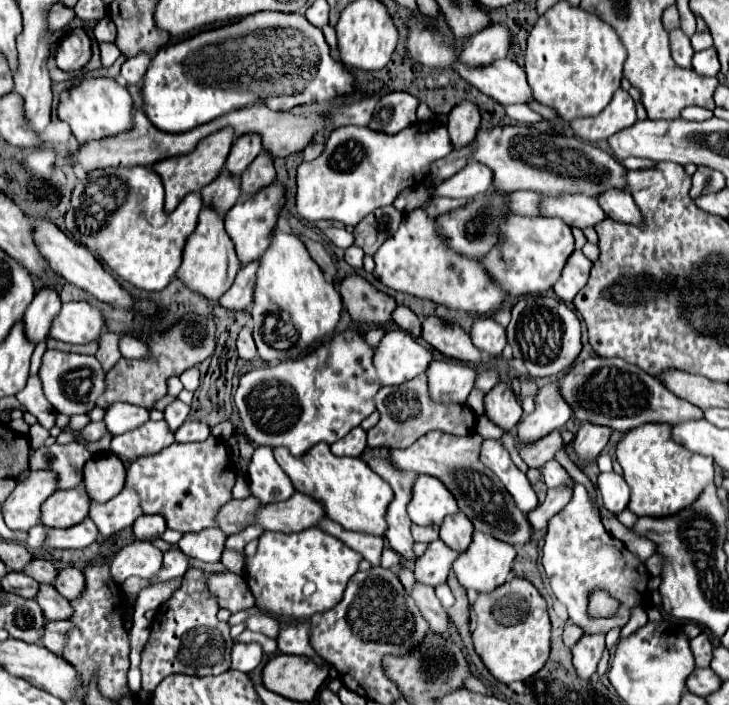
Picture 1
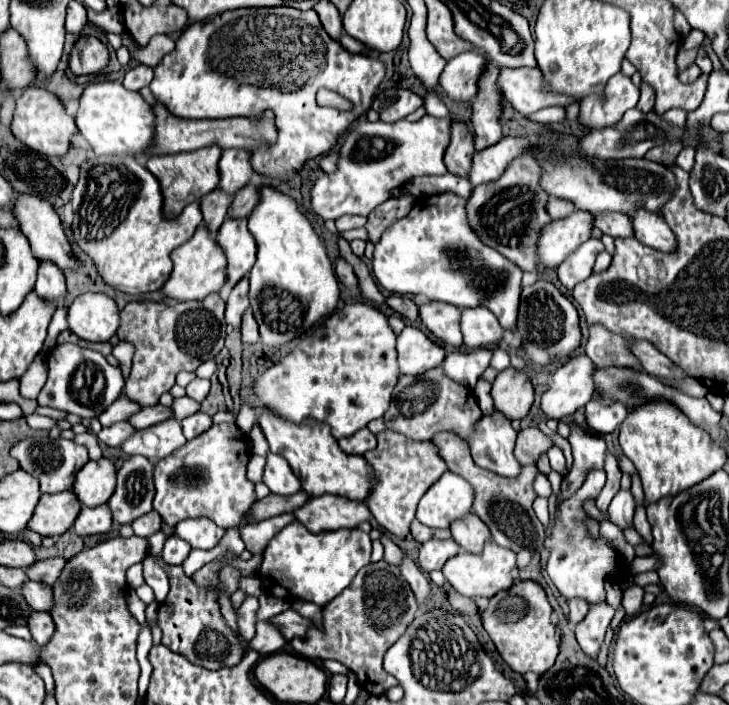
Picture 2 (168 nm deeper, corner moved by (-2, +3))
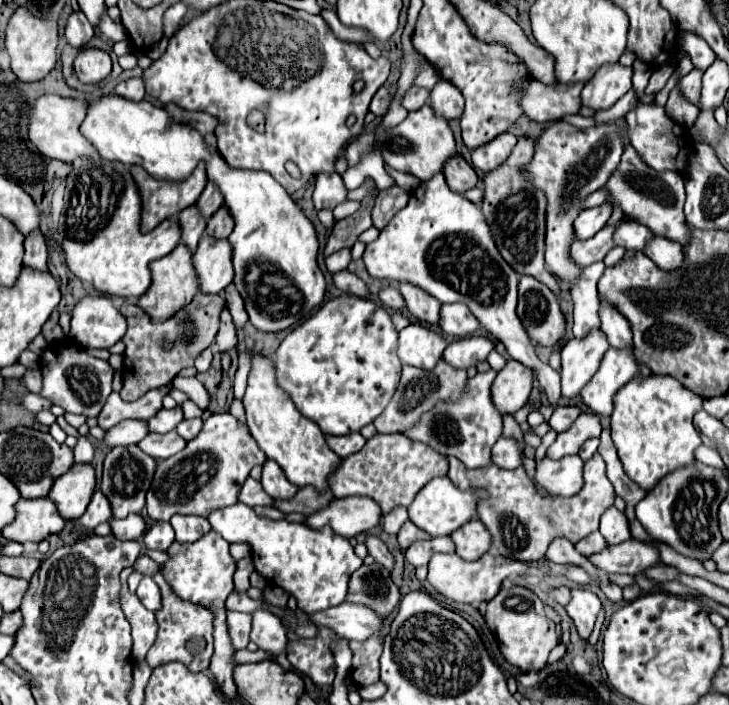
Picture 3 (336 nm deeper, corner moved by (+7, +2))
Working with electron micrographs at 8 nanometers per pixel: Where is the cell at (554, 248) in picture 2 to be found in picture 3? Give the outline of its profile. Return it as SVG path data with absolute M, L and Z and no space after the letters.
M603 203L599 207L591 207L591 209L583 209L581 217L575 219L575 237L579 241L593 237L599 229L605 227L611 213L613 213L613 207L609 207L609 203Z

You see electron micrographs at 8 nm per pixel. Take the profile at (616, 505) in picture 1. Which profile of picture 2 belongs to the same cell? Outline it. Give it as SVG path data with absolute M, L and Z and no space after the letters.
M618 490L618 494L614 496L614 500L608 506L608 514L612 518L612 522L620 528L632 526L632 516L634 516L634 496L630 490Z

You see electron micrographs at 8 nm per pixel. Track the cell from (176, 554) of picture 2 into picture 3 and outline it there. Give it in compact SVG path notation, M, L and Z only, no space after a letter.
M155 521L143 535L143 543L149 549L167 551L173 541L175 541L175 533L173 533L173 527L169 521Z

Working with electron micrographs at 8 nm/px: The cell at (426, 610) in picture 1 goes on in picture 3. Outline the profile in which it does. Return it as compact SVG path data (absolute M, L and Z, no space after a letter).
M367 535L365 547L367 547L367 553L369 553L377 563L381 563L385 569L393 569L393 555L389 553L389 549L385 547L385 543L383 543L379 537Z

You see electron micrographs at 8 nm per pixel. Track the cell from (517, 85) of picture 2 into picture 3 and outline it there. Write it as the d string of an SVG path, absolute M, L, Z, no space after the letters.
M531 81L521 97L521 107L533 121L559 121L565 115L577 115L581 111L583 87L585 85L543 85Z

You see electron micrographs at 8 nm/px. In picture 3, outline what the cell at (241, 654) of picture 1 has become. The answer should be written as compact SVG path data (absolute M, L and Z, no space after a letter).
M257 609L253 613L251 641L257 643L261 651L267 651L273 657L277 657L277 661L286 671L293 670L285 654L285 647L287 647L285 627L277 615L273 615L267 609Z

